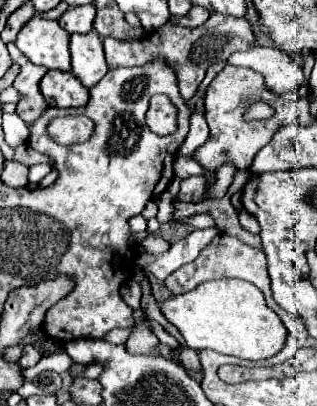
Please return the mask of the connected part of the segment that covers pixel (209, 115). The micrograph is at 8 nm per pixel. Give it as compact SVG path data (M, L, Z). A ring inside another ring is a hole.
M228 64L208 86L206 90L206 98L204 98L204 106L206 106L206 122L210 126L210 140L198 148L194 160L198 160L204 168L206 168L207 176L205 178L207 188L214 182L214 175L216 168L220 168L224 162L234 162L234 166L238 170L244 170L244 168L250 168L252 164L252 158L256 156L256 152L260 148L264 148L274 132L282 126L284 118L286 118L286 112L284 112L284 106L282 102L278 102L276 98L272 100L274 96L264 88L264 82L262 82L262 74L250 70L250 68L242 68L242 66L232 66ZM242 98L250 98L252 102L258 102L258 100L264 100L264 102L270 102L274 108L276 108L276 114L264 122L246 122L242 118L242 114L248 110L244 104L242 104Z

